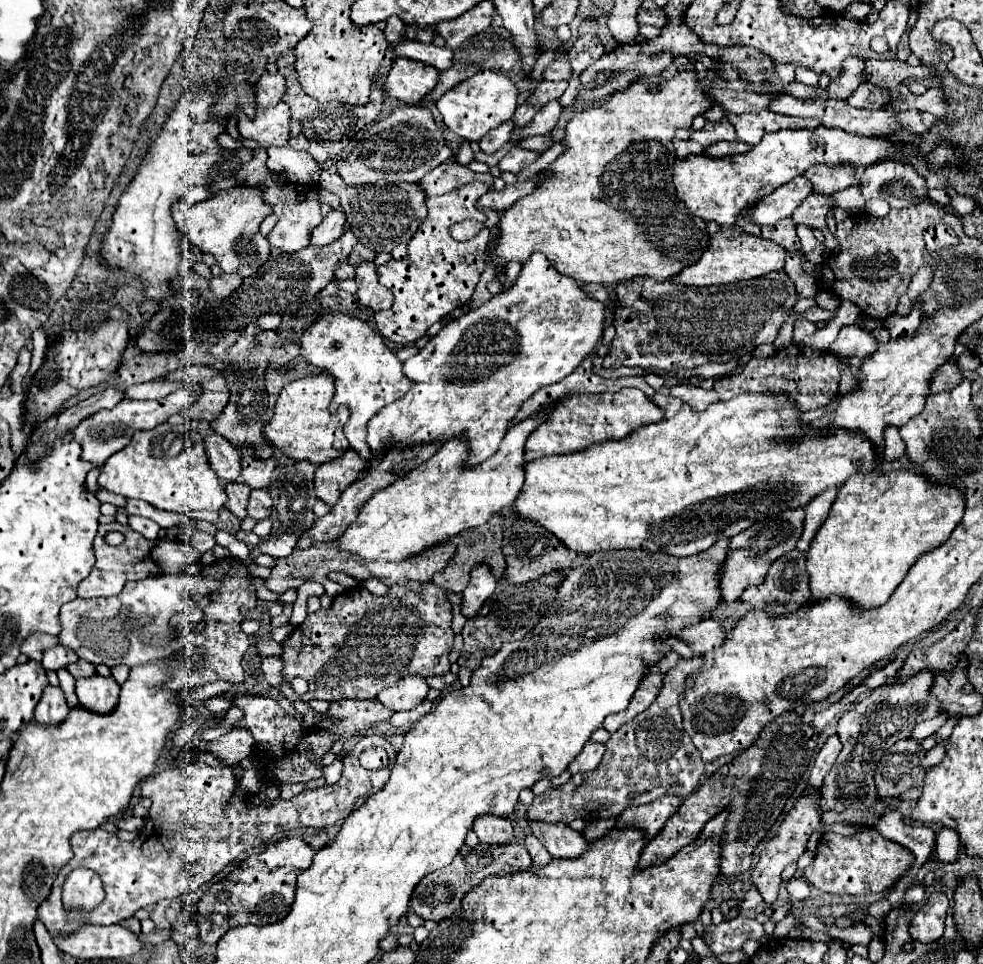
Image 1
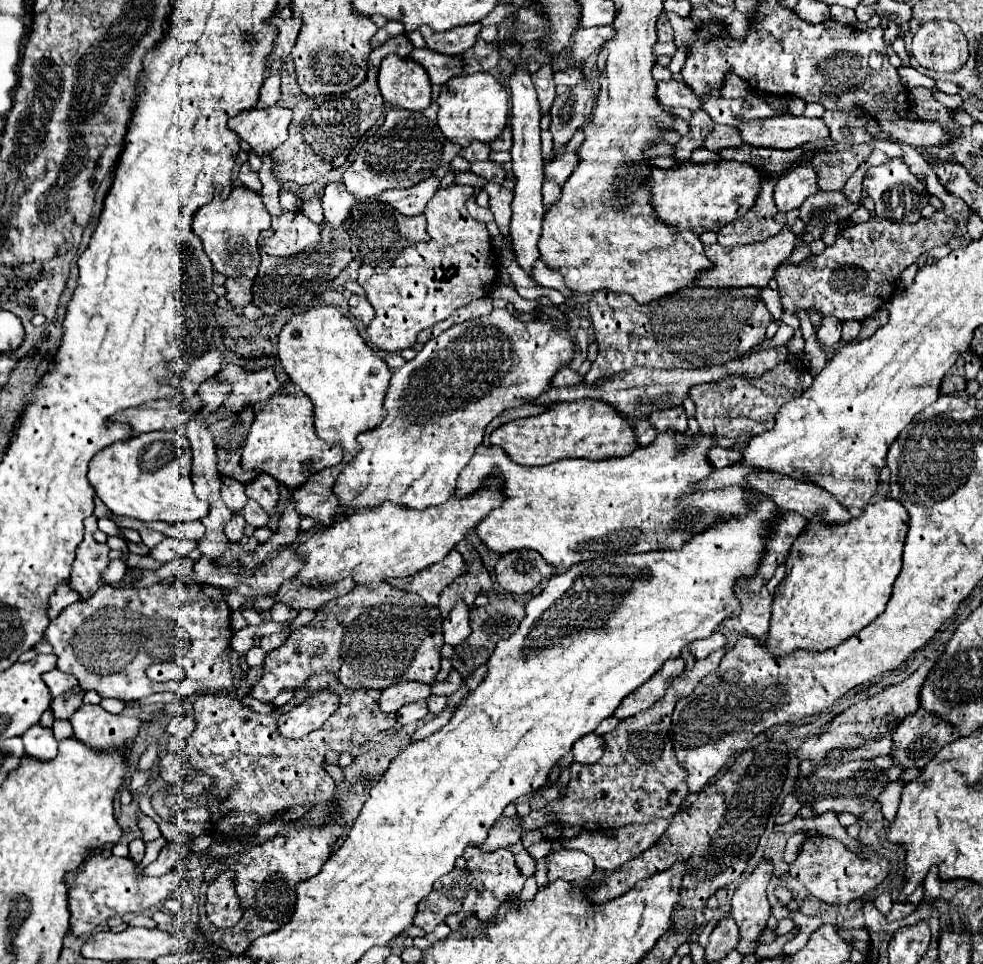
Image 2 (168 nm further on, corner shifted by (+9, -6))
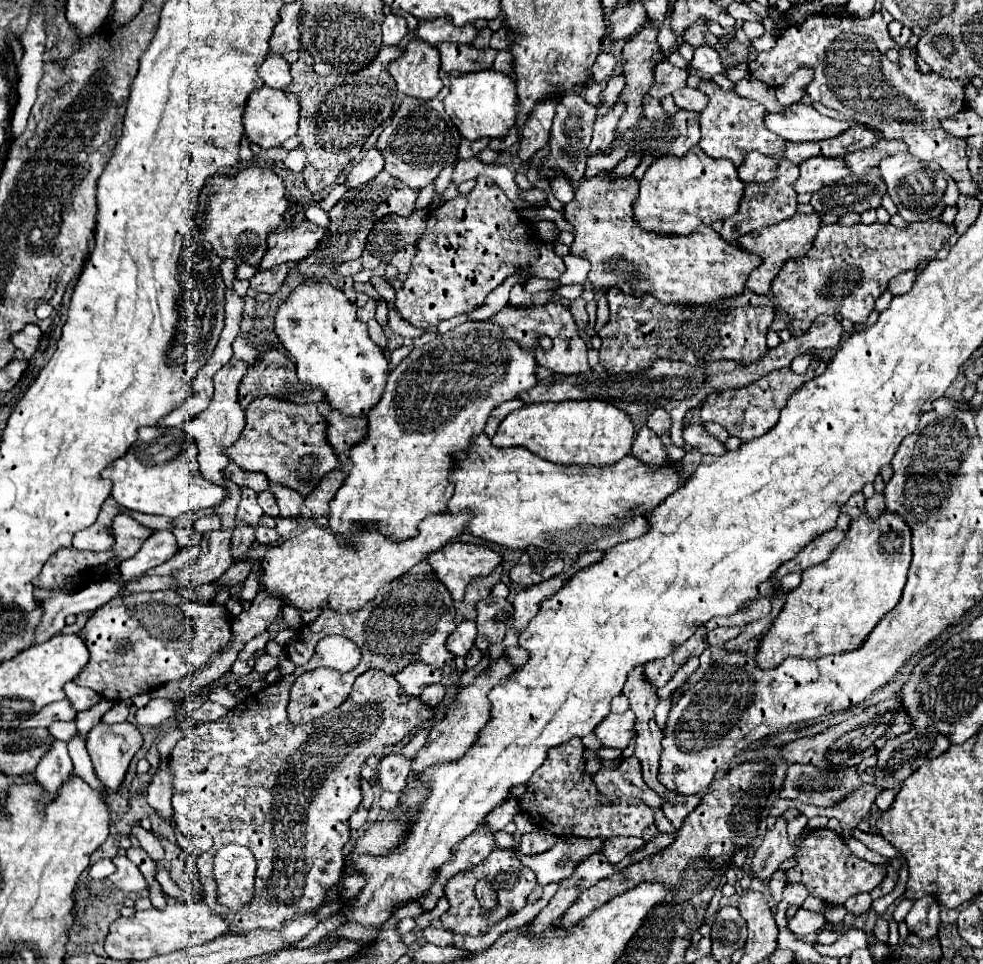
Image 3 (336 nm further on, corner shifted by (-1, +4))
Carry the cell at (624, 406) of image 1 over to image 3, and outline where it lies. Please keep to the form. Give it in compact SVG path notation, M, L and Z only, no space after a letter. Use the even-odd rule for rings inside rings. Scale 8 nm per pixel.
M600 399L526 405L510 413L492 439L496 447L526 447L534 455L562 465L610 465L626 457L634 443L630 417Z

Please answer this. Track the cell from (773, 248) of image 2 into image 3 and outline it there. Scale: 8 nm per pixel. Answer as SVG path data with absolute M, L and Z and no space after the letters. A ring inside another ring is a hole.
M796 213L790 221L782 221L782 225L774 225L774 227L770 227L770 229L758 229L758 231L754 231L754 233L748 233L748 235L738 238L737 244L742 247L744 251L748 251L748 253L752 253L752 255L758 255L758 257L762 259L760 267L756 267L756 269L750 273L746 287L748 287L750 291L754 291L754 293L766 295L766 293L770 291L772 279L776 277L776 273L778 273L778 269L782 267L782 263L784 263L786 259L790 259L790 257L802 257L802 255L810 249L818 227L820 227L820 215L818 215L818 213L812 213L812 215L798 215L798 213Z

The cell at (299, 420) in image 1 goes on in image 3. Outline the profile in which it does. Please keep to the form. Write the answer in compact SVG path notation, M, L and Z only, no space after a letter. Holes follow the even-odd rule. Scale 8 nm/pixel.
M266 395L246 407L246 427L242 437L230 447L230 459L246 471L260 471L268 481L282 483L306 495L326 473L342 467L326 439L326 429L328 423L318 413L316 403L298 405Z

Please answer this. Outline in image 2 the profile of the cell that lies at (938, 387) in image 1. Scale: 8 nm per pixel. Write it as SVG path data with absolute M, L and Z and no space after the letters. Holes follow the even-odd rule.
M946 375L942 381L942 387L940 387L940 391L946 395L954 395L964 389L966 389L966 379L960 375Z

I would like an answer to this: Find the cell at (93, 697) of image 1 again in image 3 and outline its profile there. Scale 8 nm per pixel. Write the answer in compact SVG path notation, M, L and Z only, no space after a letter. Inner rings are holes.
M98 721L90 733L88 733L88 741L86 741L86 749L90 753L90 759L94 763L94 771L98 775L98 779L112 791L116 791L124 779L124 773L132 761L132 757L136 755L136 751L142 747L142 733L140 729L130 723L130 721L122 721L122 723L114 723L108 725L104 721Z

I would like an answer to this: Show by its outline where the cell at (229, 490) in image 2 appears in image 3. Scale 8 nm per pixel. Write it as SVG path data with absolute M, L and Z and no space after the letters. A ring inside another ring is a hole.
M242 487L242 501L238 505L238 519L244 521L246 525L258 527L258 521L262 517L262 507L256 501L256 493L250 487Z

